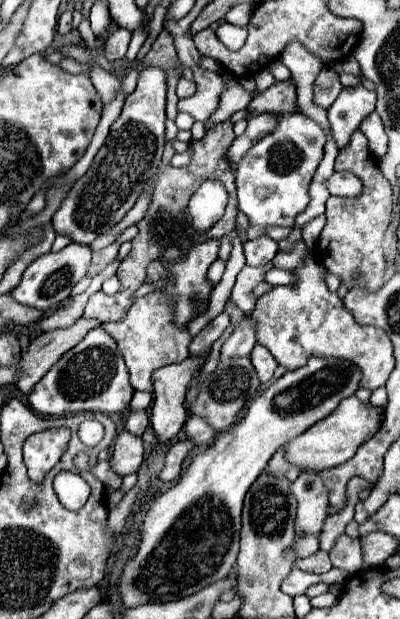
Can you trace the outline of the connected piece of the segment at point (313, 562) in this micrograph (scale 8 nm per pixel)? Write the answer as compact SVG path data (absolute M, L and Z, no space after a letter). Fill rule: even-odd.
M318 550L316 554L312 554L312 556L308 556L308 558L296 560L294 564L296 564L300 570L316 572L316 574L324 574L324 572L328 572L328 570L332 568L328 554L326 554L326 552L322 552L322 550Z

